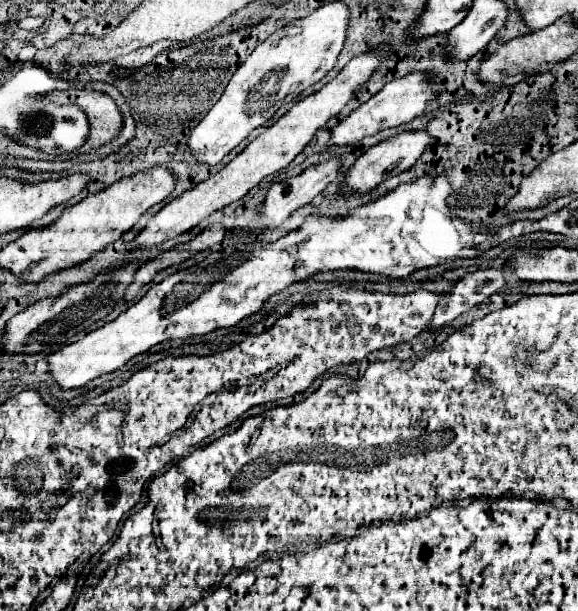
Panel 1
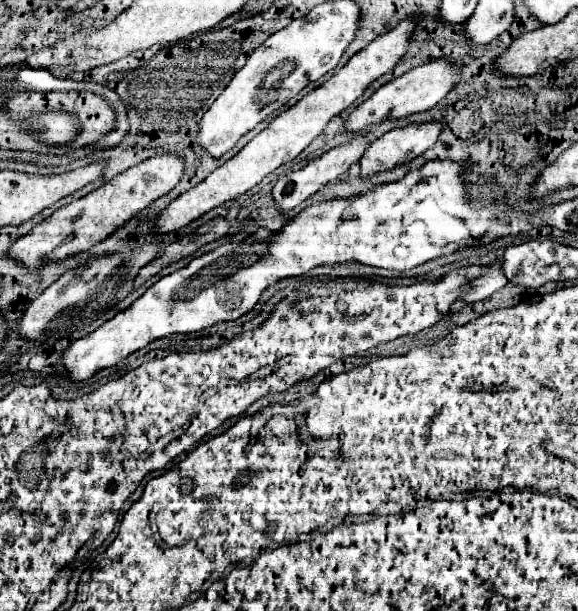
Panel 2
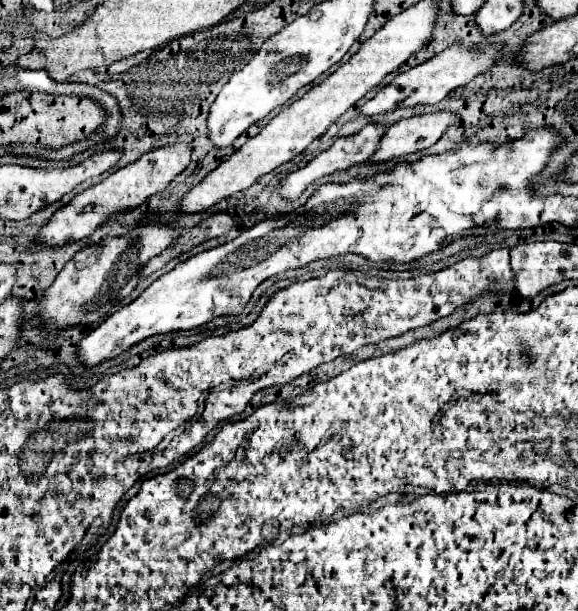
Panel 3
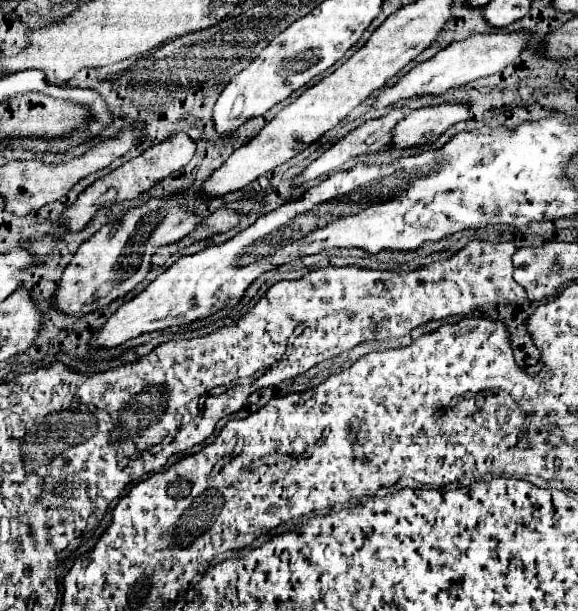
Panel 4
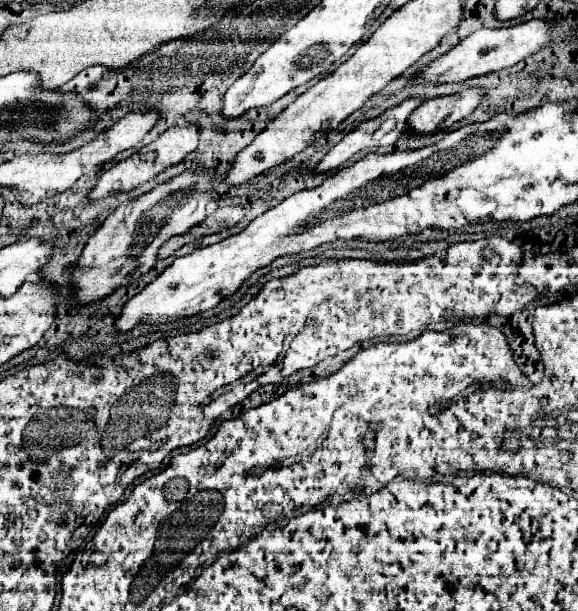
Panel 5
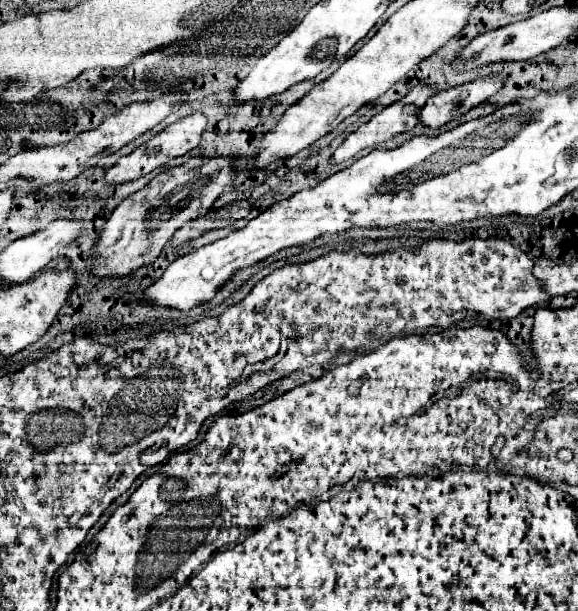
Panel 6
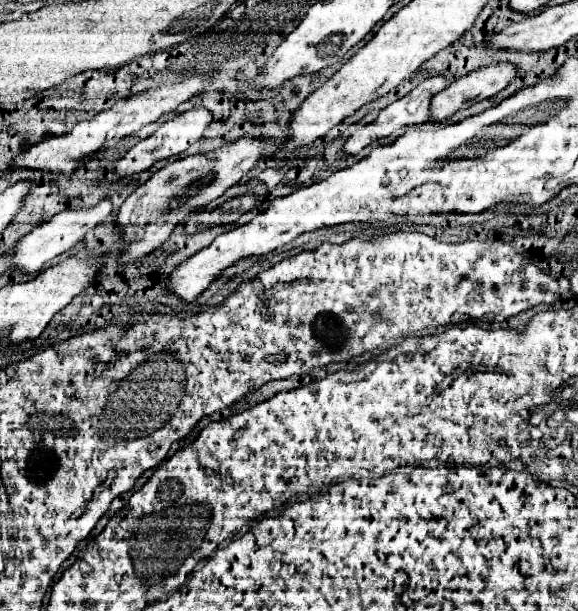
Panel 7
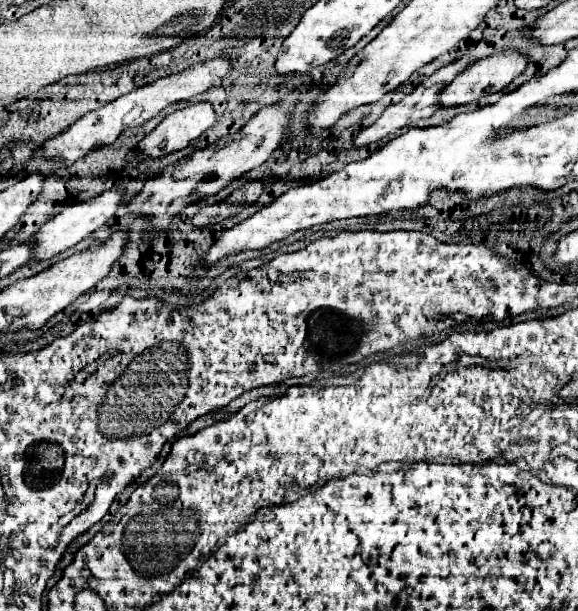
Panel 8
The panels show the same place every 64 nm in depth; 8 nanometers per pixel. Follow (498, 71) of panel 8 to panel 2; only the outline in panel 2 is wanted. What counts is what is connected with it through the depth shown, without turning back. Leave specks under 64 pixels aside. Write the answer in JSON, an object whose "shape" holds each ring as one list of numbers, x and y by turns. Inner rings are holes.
{"shape":[[440,122,408,124,380,136,360,158,360,176,372,176,384,170,392,170,418,158,422,152,432,148,442,130]]}

